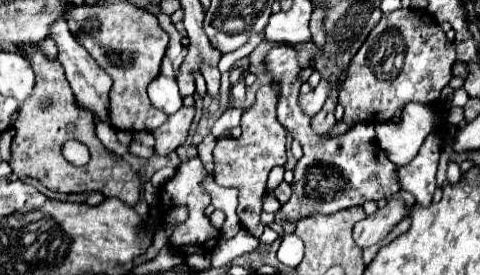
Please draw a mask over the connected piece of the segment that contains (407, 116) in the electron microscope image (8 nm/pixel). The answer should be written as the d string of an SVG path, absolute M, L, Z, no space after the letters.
M411 102L403 108L401 122L375 124L377 142L395 166L403 166L417 156L423 140L431 134L431 128L435 128L443 118L445 114L437 118L427 104Z

